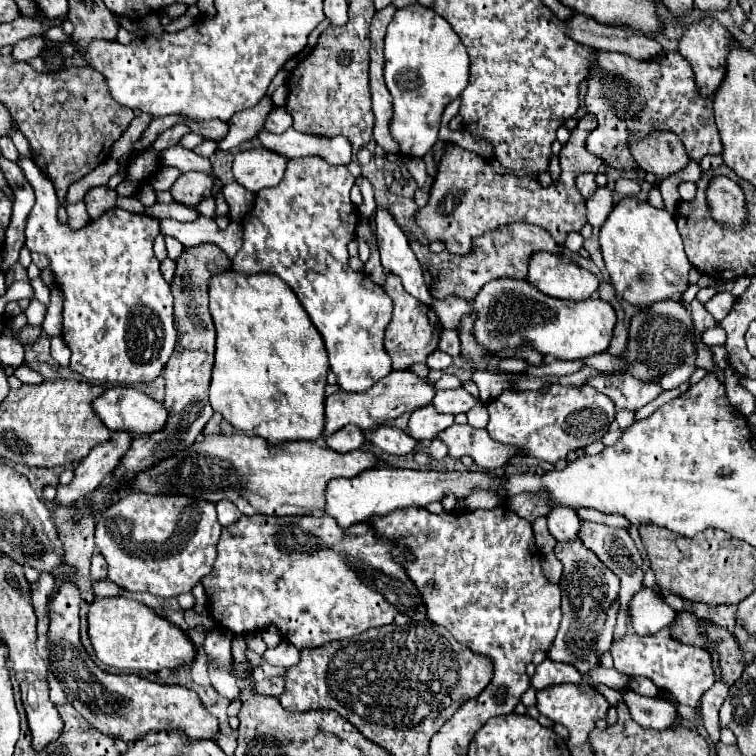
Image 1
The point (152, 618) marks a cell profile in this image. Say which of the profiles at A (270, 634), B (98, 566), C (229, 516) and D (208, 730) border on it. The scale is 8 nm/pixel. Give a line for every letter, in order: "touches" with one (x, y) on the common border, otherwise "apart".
A: apart
B: apart
C: apart
D: touches (123, 671)

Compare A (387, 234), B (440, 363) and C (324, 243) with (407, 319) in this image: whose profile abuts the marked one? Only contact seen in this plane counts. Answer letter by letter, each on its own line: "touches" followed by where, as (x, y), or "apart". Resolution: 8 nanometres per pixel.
A: touches (406, 291)
B: touches (429, 354)
C: touches (387, 325)

